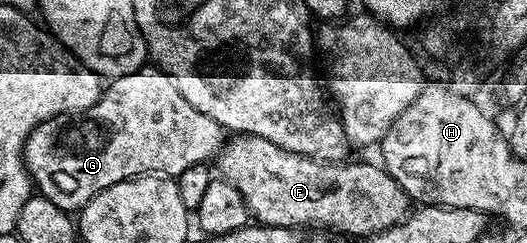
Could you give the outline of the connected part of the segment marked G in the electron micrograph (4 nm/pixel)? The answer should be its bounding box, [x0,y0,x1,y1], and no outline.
[22,68,227,212]

